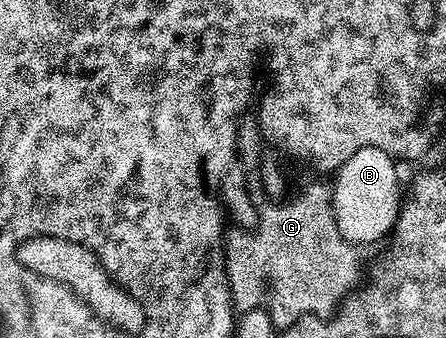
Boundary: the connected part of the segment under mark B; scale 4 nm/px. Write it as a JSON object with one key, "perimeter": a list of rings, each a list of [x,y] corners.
{"perimeter":[[[366,147],[359,149],[335,173],[332,199],[338,232],[356,247],[373,243],[394,230],[403,203],[395,163],[384,150]]]}

